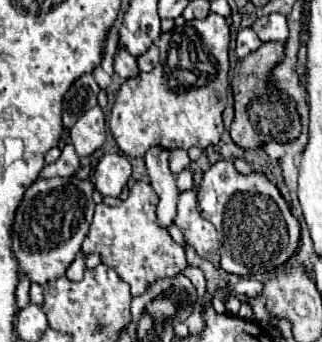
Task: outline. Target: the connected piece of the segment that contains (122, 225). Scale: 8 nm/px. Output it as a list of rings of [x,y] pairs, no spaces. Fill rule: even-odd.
[[[136,182],[120,206],[96,206],[90,232],[82,242],[82,252],[86,256],[92,252],[102,254],[102,262],[114,268],[118,276],[130,284],[132,296],[140,296],[154,280],[174,276],[188,266],[184,248],[172,240],[168,230],[156,224],[156,204],[158,196],[154,188],[148,182]]]

